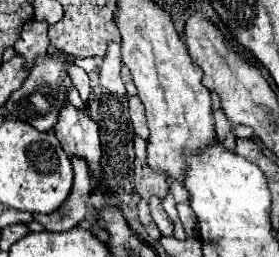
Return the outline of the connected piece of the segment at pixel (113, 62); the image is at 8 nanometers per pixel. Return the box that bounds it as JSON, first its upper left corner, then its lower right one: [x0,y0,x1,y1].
[100,43,126,95]

